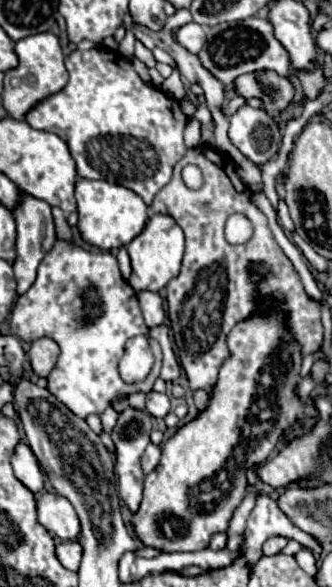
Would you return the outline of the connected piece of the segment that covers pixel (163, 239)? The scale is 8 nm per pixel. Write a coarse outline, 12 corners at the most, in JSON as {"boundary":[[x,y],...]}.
{"boundary":[[152,215],[126,245],[134,291],[160,291],[182,265],[184,233]]}

